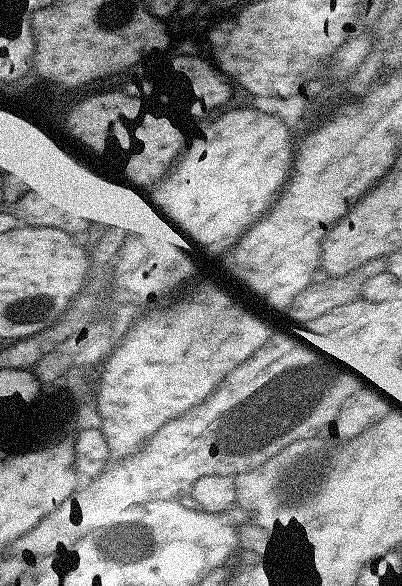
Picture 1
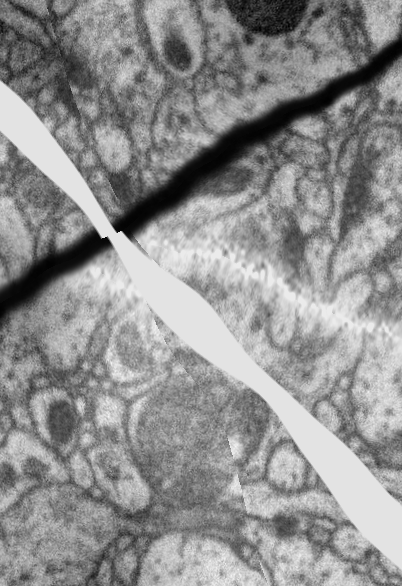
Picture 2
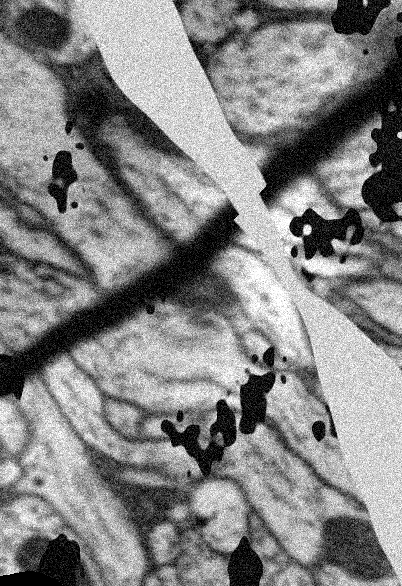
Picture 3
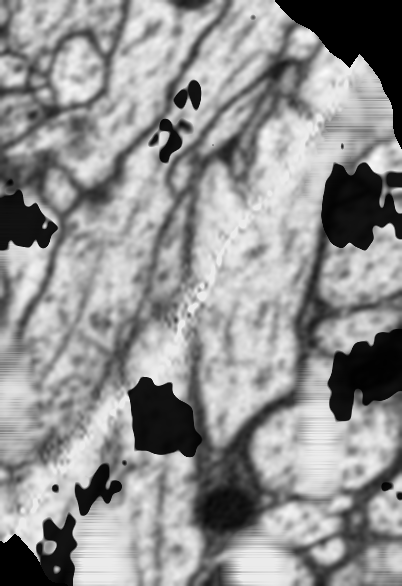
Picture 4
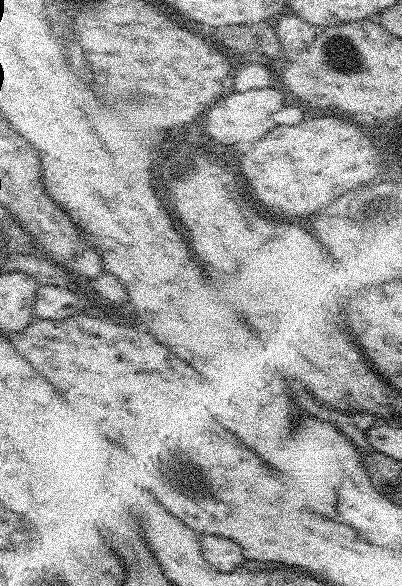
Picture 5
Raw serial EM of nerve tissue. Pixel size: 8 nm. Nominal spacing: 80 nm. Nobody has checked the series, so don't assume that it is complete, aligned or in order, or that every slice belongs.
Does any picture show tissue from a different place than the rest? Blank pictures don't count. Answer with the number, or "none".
2

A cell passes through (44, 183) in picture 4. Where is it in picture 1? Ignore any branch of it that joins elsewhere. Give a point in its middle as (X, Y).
(213, 495)

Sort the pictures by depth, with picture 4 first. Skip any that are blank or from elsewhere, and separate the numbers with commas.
4, 3, 5, 1

